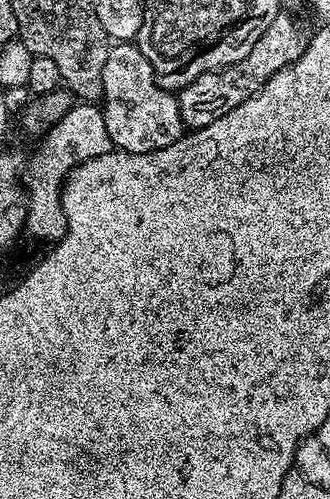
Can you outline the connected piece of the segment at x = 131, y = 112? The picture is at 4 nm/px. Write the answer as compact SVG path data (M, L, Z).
M133 41L119 42L110 47L108 60L104 60L100 109L104 118L104 128L108 128L110 145L115 150L133 154L156 152L160 148L168 148L168 144L181 138L184 133L177 97L171 91L158 87L154 79L154 69Z

